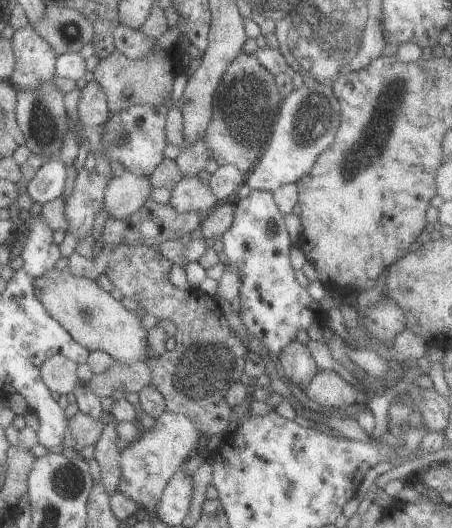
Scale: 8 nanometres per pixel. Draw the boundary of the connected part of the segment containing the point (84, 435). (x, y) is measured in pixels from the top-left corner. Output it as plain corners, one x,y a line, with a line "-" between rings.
74,411
73,417
67,419
60,448
71,448
79,451
86,446
94,445
102,430
103,424
99,420
93,421
91,417

